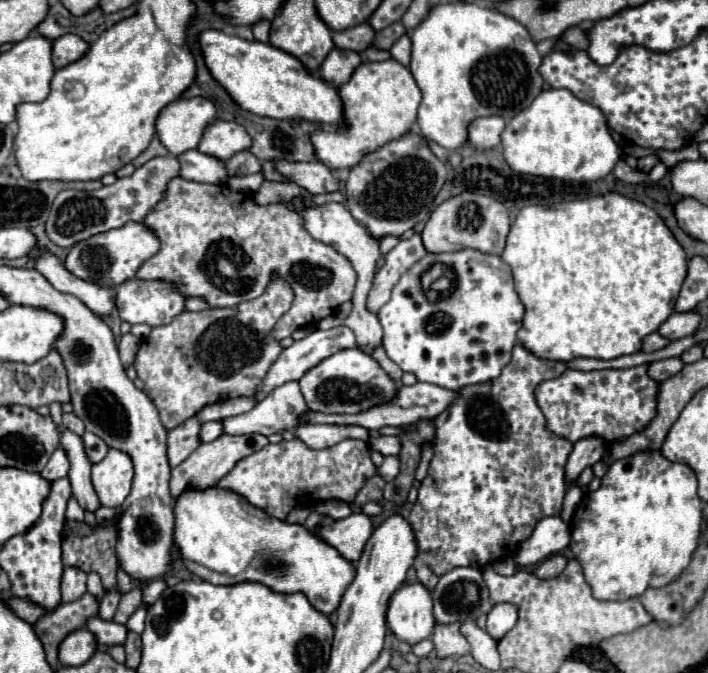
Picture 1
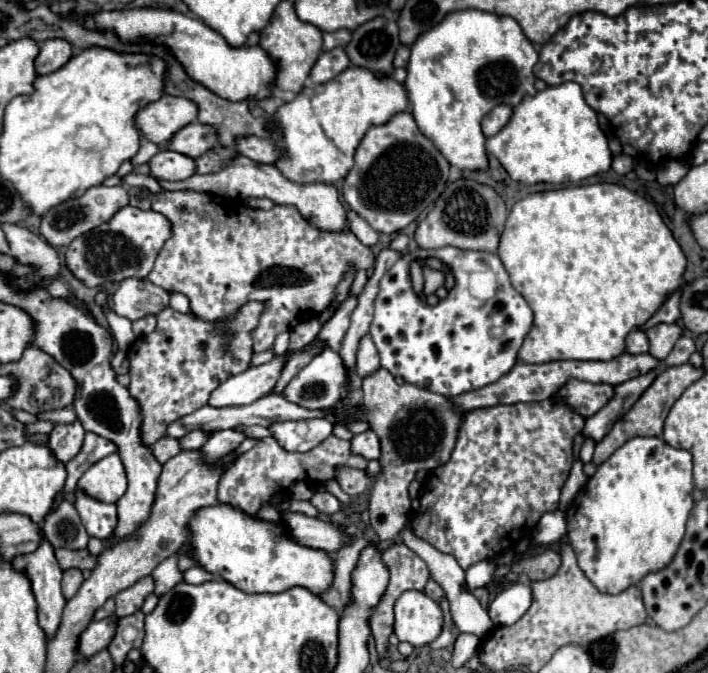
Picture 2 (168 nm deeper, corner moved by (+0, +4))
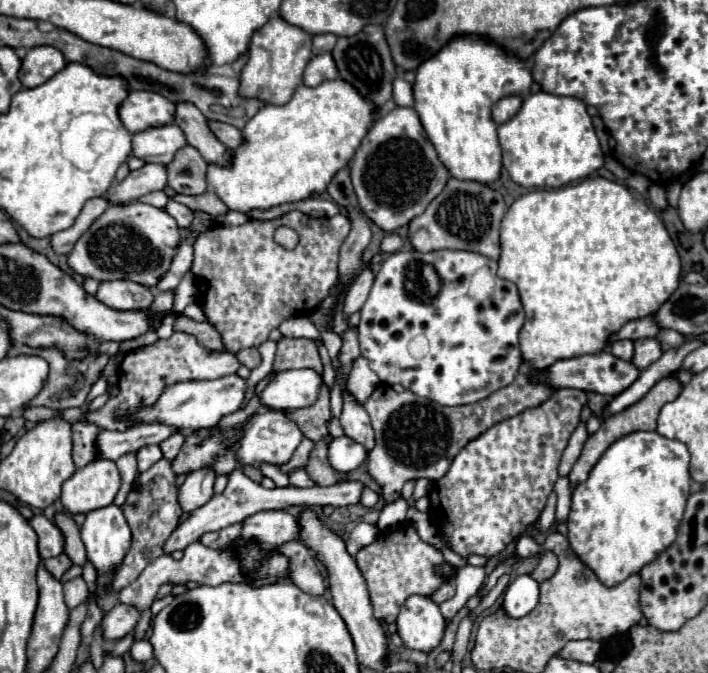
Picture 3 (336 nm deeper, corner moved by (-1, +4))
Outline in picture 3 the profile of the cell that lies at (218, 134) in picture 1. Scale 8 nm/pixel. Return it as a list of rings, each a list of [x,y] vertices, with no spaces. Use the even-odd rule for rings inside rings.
[[[162,125],[162,127],[152,127],[146,131],[140,131],[132,139],[132,155],[146,163],[164,163],[172,161],[172,157],[188,145],[184,131],[178,125]]]

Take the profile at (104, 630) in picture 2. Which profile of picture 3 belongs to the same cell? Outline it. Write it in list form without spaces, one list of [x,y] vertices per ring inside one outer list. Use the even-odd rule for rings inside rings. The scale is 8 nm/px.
[[[118,603],[102,619],[102,639],[104,641],[118,641],[118,639],[126,637],[136,627],[138,617],[140,617],[140,613],[134,607]]]

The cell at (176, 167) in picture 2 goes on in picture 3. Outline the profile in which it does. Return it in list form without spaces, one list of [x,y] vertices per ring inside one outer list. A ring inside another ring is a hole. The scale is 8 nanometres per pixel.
[[[146,163],[138,171],[130,171],[130,175],[118,183],[108,197],[112,203],[126,203],[132,199],[138,199],[152,191],[162,191],[168,185],[168,173],[166,165],[160,163]]]

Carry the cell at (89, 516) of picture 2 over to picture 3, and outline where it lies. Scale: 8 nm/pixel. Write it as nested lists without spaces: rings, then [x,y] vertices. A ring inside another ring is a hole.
[[[108,505],[86,513],[82,541],[86,545],[88,561],[92,561],[98,573],[118,567],[130,549],[130,529],[122,509]]]

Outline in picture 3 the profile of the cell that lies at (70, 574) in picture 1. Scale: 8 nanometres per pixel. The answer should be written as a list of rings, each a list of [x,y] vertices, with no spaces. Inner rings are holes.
[[[76,577],[76,579],[70,579],[64,583],[64,599],[70,609],[84,603],[86,597],[88,597],[88,585],[82,577]]]

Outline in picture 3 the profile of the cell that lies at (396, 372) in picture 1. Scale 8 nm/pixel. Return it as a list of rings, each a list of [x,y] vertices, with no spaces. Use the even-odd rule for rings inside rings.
[[[522,363],[516,383],[498,389],[496,393],[488,395],[484,401],[476,401],[472,405],[458,405],[458,407],[444,407],[428,401],[426,397],[416,397],[412,391],[394,391],[390,385],[380,383],[372,395],[366,399],[364,409],[372,419],[372,429],[376,431],[376,445],[368,453],[368,473],[382,489],[382,499],[386,503],[394,503],[400,499],[402,485],[410,479],[426,477],[430,481],[440,479],[452,459],[460,453],[460,449],[476,439],[480,433],[490,429],[494,423],[504,421],[522,413],[524,409],[536,407],[552,395],[548,385],[534,385],[528,381],[528,375],[534,369],[528,363]]]

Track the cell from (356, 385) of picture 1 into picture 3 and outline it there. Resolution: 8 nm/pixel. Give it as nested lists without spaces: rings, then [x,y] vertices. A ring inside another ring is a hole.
[[[290,369],[278,371],[270,385],[262,391],[262,403],[284,411],[284,409],[302,409],[316,403],[320,395],[322,375],[314,369]]]

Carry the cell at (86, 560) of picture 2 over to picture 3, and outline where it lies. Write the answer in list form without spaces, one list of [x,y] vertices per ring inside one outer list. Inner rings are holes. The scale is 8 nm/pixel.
[[[60,553],[60,557],[46,559],[44,565],[46,565],[46,569],[48,569],[56,579],[60,579],[60,577],[72,567],[72,561],[70,561],[70,557],[68,557],[66,553]]]

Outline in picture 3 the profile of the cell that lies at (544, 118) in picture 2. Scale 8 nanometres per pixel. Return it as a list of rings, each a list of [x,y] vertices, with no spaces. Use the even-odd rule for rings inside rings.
[[[544,91],[528,95],[520,111],[510,121],[498,125],[498,141],[502,165],[514,183],[528,189],[562,187],[586,179],[604,167],[604,155],[592,119],[584,101],[578,97],[558,97]]]

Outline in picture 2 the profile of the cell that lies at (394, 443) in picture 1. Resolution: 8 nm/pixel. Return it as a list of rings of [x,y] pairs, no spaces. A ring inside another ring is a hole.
[[[369,429],[365,433],[359,433],[359,435],[353,435],[353,439],[349,441],[351,443],[351,453],[353,455],[359,455],[367,461],[371,459],[379,459],[379,439],[375,437],[375,433]]]

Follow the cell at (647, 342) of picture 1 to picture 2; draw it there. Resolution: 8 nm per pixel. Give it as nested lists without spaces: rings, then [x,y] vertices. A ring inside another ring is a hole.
[[[639,329],[631,331],[627,335],[627,339],[625,339],[625,351],[635,353],[635,355],[637,353],[647,353],[647,337],[645,337],[645,333],[639,331]]]

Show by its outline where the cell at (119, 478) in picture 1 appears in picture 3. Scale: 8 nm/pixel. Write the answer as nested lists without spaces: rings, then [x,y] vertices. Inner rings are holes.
[[[92,461],[62,485],[62,505],[66,513],[88,513],[106,507],[120,491],[120,473],[114,461]]]

